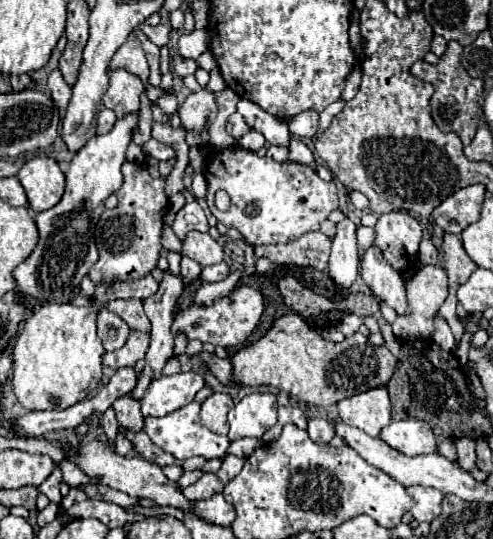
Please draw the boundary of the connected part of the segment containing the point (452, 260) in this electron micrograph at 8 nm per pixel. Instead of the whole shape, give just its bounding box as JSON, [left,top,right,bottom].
[442,232,476,302]

